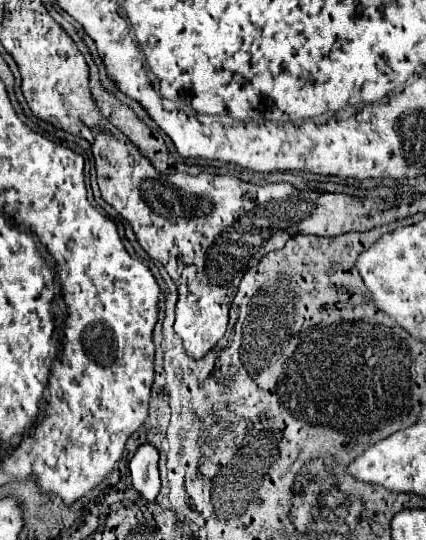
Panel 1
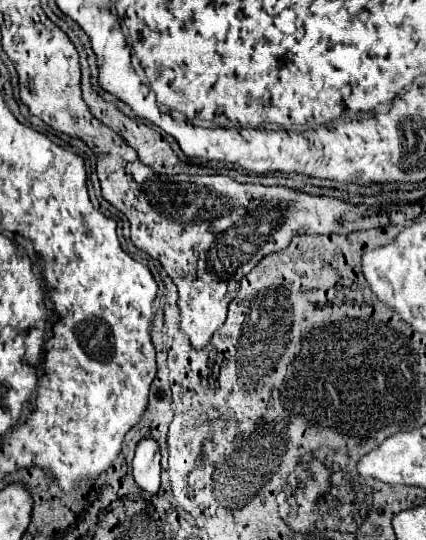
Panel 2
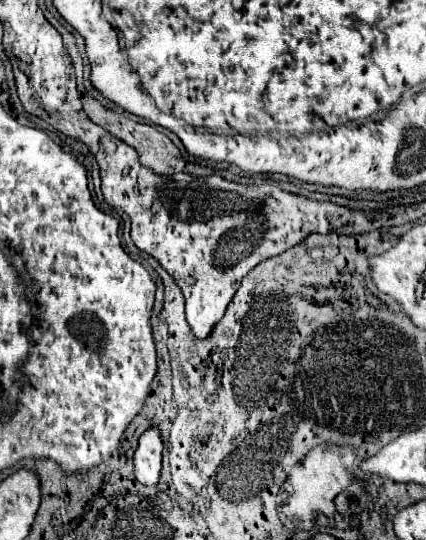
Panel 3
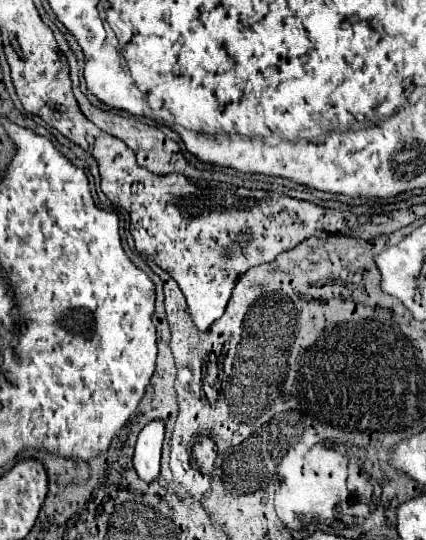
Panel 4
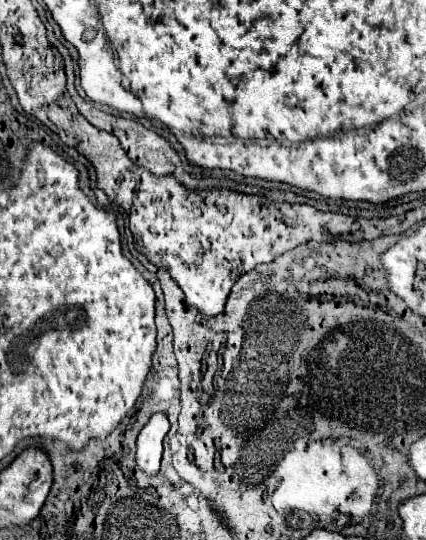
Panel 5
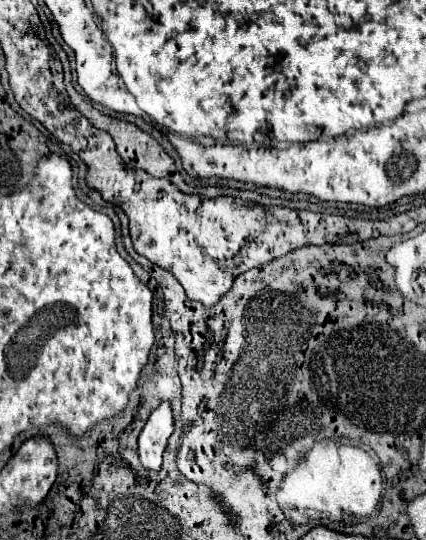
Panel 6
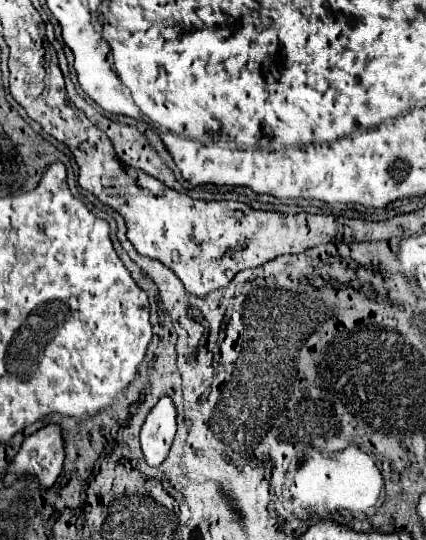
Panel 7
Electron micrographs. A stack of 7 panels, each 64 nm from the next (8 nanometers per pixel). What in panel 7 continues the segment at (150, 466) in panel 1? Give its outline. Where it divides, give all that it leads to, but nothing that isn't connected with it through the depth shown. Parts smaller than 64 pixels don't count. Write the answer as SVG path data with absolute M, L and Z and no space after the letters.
M162 396L146 416L146 422L140 430L140 444L148 466L160 466L164 462L174 434L176 434L174 402L168 396Z

